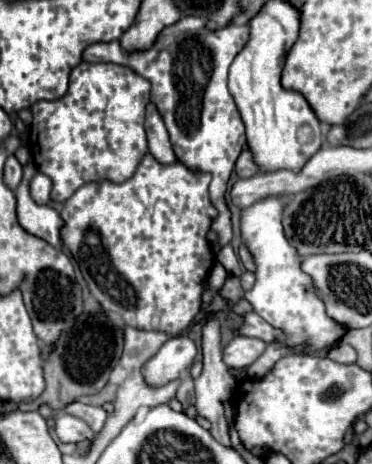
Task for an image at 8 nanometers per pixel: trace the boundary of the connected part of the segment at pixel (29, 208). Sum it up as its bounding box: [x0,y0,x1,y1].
[16,167,64,247]

